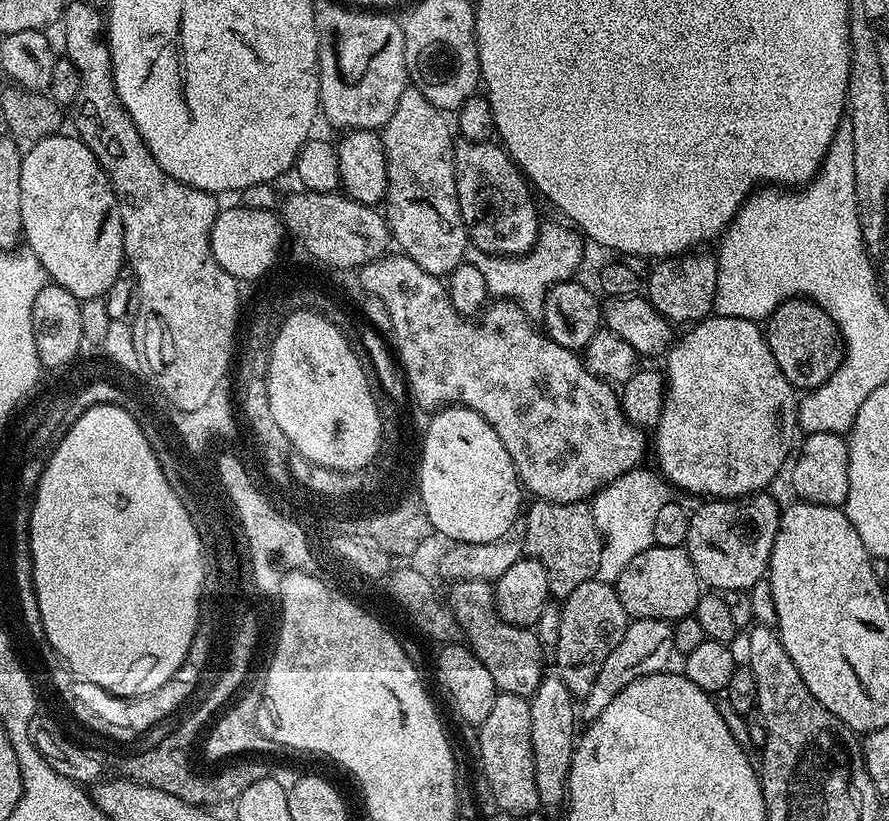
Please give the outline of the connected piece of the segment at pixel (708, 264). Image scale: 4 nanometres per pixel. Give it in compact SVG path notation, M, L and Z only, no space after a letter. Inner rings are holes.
M693 250L683 256L661 259L646 276L646 295L648 301L673 325L691 326L713 315L716 307L716 287L718 286L718 270L716 257L708 250Z

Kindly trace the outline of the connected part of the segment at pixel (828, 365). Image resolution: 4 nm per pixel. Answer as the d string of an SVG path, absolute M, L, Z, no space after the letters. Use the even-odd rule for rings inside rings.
M797 298L779 304L767 317L766 335L770 354L774 354L774 362L778 362L778 370L786 374L792 387L797 390L822 386L844 361L844 340L838 326L830 314L826 314L826 310L822 310L812 300Z

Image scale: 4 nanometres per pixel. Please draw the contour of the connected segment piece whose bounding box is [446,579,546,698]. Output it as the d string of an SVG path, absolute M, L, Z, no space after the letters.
M457 580L446 592L446 603L454 618L458 618L463 639L477 658L490 670L497 689L506 694L530 698L538 690L546 675L544 648L532 628L519 628L506 622L496 609L493 585L486 580Z

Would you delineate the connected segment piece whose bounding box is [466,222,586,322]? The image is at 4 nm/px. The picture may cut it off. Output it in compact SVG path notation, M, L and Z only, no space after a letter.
M545 223L536 244L523 256L495 256L475 246L469 247L466 253L466 260L486 278L489 293L496 298L511 300L533 322L543 317L544 299L548 291L558 282L573 279L584 260L585 237L575 227L559 223Z

